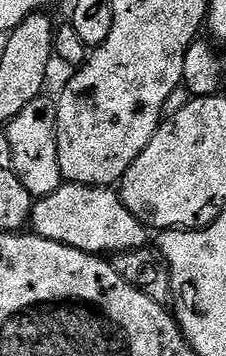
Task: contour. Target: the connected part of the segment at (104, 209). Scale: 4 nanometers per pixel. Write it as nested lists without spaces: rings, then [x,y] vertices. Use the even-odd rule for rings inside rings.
[[[64,182],[48,196],[34,200],[29,227],[34,234],[49,241],[57,241],[61,245],[103,257],[112,253],[140,250],[149,235],[148,228],[137,221],[129,209],[125,209],[118,190],[69,182]]]

